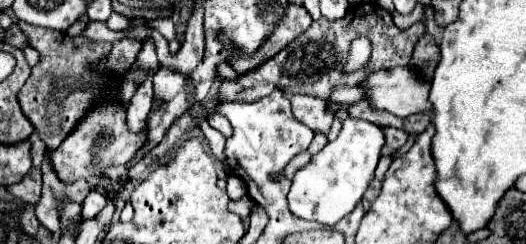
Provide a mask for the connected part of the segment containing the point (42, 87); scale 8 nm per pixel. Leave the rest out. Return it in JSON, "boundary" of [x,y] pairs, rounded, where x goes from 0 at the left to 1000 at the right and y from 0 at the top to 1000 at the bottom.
{"boundary":[[[34,94],[34,111],[53,152],[57,184],[76,217],[76,250],[61,275],[61,307],[34,381],[34,414],[91,619],[103,619],[160,488],[160,455],[190,414],[190,340],[202,340],[202,299],[186,299],[179,258],[213,209],[213,176],[133,152],[125,135],[91,127],[87,111],[68,111],[57,94]]]}

